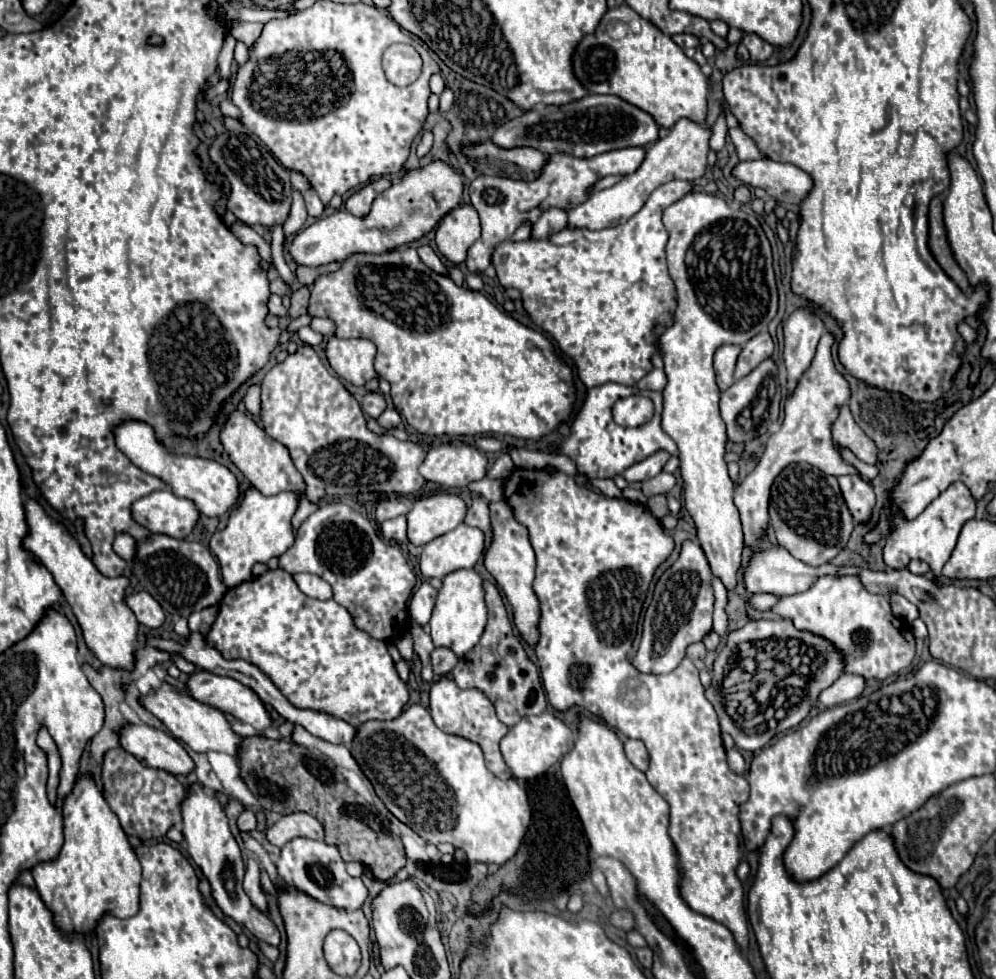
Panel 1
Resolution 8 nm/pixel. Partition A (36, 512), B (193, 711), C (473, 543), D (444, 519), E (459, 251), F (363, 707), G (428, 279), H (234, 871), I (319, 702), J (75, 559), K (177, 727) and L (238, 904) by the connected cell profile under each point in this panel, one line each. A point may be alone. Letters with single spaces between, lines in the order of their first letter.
A J
B K
C
D
E
F I
G
H L

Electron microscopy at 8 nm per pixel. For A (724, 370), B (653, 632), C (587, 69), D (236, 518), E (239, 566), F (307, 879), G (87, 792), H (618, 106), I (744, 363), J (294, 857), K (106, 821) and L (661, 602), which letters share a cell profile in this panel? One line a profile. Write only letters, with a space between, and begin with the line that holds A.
A
B L
C
D E
F J
G K
H
I

